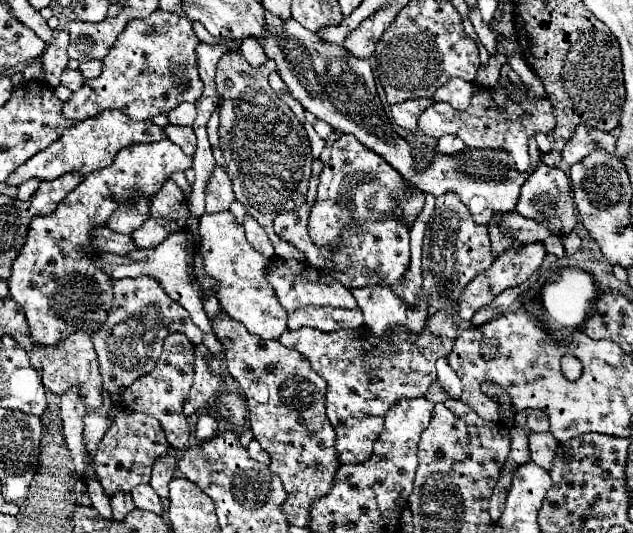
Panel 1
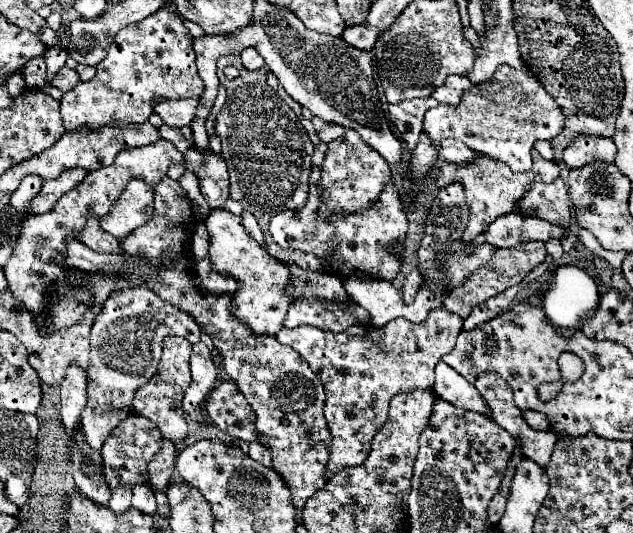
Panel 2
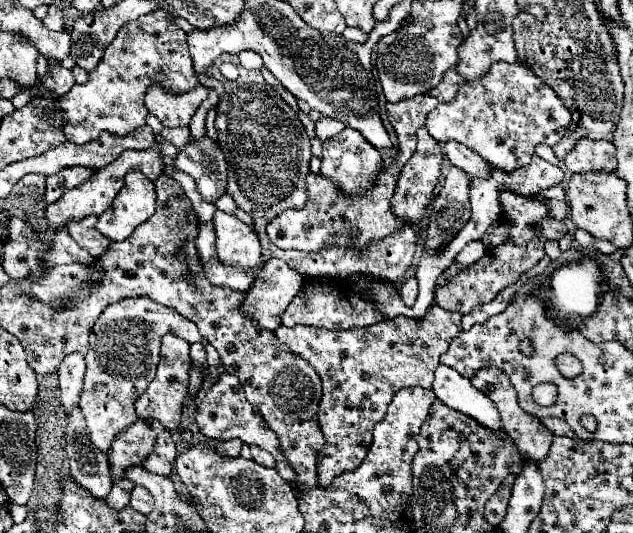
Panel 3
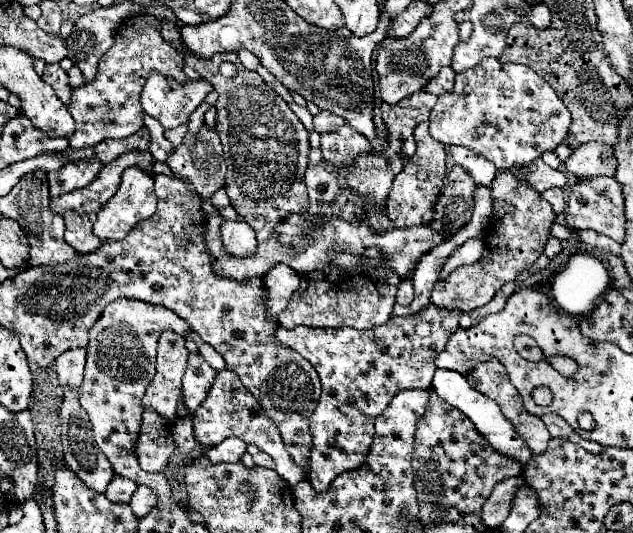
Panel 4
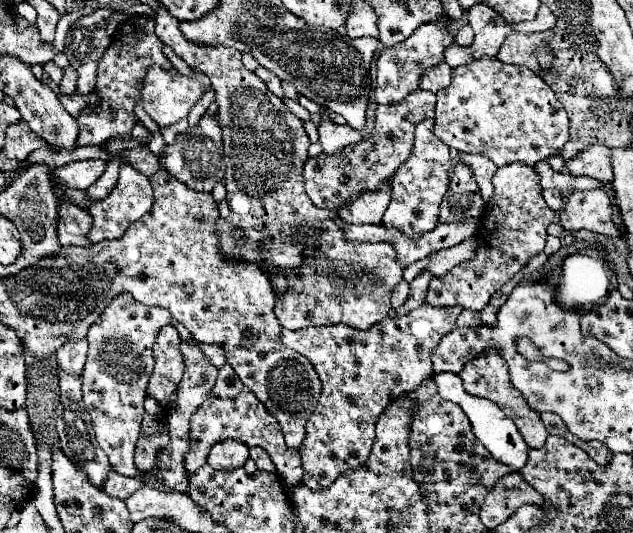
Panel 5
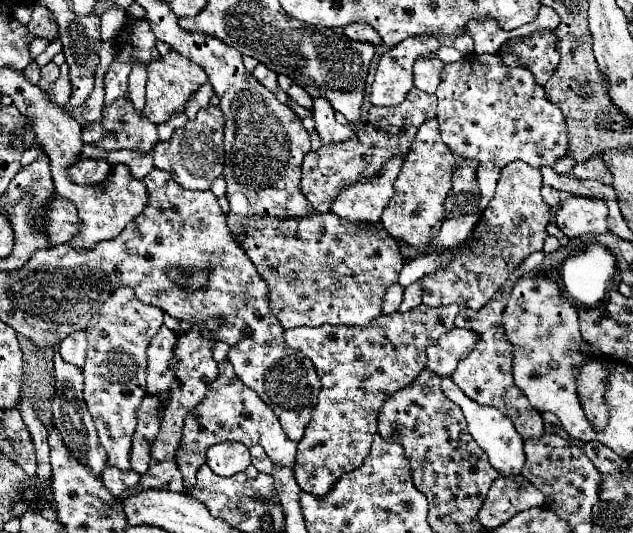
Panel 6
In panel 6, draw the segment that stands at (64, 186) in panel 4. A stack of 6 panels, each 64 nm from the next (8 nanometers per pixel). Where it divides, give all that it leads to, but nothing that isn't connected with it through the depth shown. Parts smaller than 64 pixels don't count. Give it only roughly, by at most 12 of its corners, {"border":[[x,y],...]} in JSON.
{"border":[[80,160],[68,168],[76,184],[100,184],[110,174],[106,160]]}

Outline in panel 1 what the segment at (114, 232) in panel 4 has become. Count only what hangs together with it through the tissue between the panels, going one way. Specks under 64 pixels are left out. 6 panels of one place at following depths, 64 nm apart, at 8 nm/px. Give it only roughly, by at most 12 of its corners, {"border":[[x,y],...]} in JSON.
{"border":[[150,198],[122,202],[106,228],[132,234],[150,216]]}

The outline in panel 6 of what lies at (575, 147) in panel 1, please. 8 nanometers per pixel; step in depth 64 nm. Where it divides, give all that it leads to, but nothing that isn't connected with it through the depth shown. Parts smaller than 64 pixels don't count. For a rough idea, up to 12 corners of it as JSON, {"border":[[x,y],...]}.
{"border":[[602,156],[576,164],[578,180],[612,184],[612,174]]}

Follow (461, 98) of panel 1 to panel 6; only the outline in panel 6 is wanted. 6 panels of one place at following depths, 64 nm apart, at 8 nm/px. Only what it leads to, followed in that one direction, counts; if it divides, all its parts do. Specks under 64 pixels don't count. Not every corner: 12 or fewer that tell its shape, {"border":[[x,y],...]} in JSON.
{"border":[[420,56],[414,86],[434,94],[444,64],[436,56]]}

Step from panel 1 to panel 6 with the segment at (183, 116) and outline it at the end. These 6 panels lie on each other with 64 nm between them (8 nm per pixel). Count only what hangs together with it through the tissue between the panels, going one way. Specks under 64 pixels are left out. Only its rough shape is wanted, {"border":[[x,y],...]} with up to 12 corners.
{"border":[[176,50],[148,64],[146,118],[182,112],[206,72]]}

